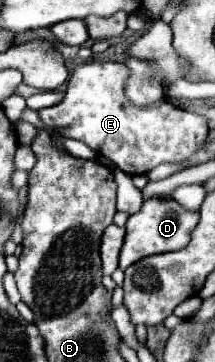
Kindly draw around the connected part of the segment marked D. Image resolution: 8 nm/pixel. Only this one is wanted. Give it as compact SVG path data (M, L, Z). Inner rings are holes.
M154 197L154 199L144 201L140 213L128 217L118 267L126 269L126 267L130 267L132 263L136 263L136 261L140 261L144 257L184 249L188 245L190 233L196 227L196 223L198 223L198 213L184 211L182 205L178 205L174 199L158 199L158 197Z

